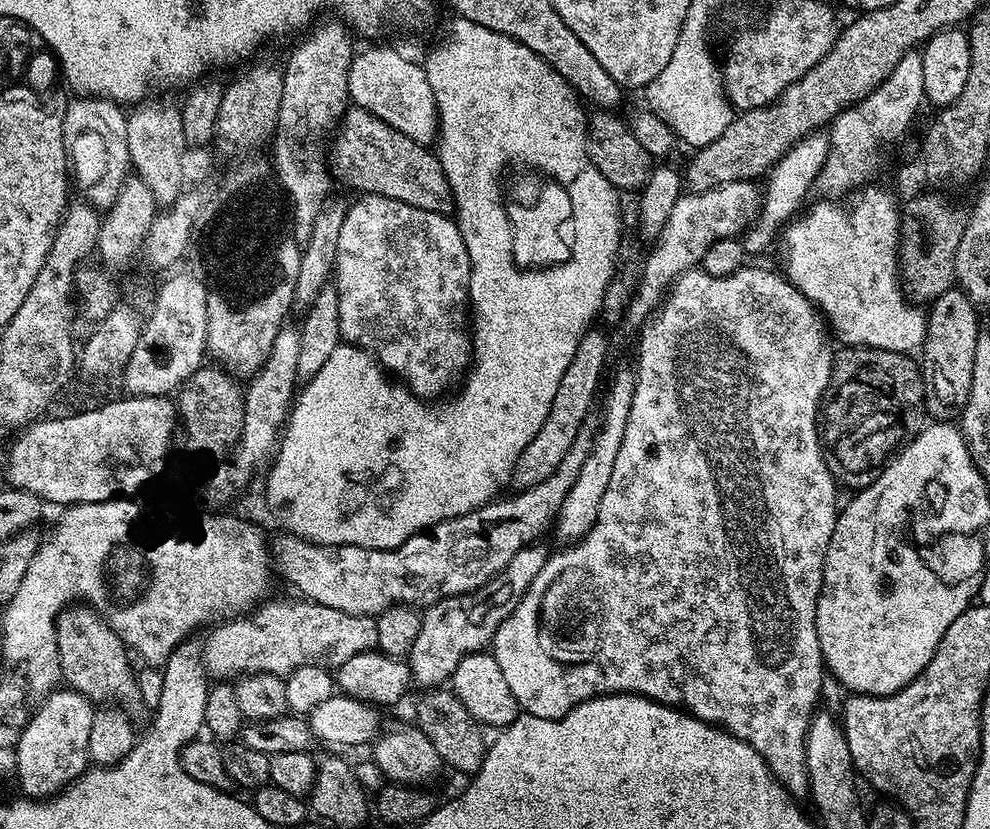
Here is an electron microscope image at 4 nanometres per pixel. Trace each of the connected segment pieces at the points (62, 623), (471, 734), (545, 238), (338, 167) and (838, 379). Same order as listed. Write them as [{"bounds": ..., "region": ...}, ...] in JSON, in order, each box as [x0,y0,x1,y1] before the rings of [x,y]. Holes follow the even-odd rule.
[{"bounds":[56,606,137,702],"region":[[[72,606],[56,621],[62,680],[93,702],[124,702],[137,691],[137,677],[128,661],[129,649],[105,620],[87,606]]]},{"bounds":[415,687,486,774],"region":[[[447,687],[429,688],[419,693],[421,696],[416,700],[416,720],[415,727],[422,730],[422,734],[426,734],[426,738],[430,738],[430,742],[434,742],[434,750],[438,750],[441,765],[453,768],[456,772],[468,772],[474,774],[482,766],[484,754],[486,751],[486,739],[480,731],[481,725],[477,723],[470,713],[467,712],[459,698],[454,692]]]},{"bounds":[506,174,572,263],"region":[[[524,174],[512,184],[512,193],[506,196],[508,225],[516,238],[516,255],[525,263],[539,263],[543,260],[564,260],[567,256],[565,233],[572,225],[570,194],[558,182],[549,182],[536,174]],[[548,183],[548,184],[547,184]],[[526,254],[544,256],[526,256]],[[554,254],[554,256],[550,256]]]},{"bounds":[330,106,453,214],"region":[[[355,106],[345,111],[335,132],[332,148],[330,144],[330,172],[337,181],[345,180],[350,187],[357,188],[357,193],[389,196],[406,202],[406,206],[445,214],[453,211],[452,191],[431,147],[406,138],[402,130],[394,130],[382,118]]]},{"bounds":[820,346,926,490],"region":[[[844,346],[841,349],[835,353],[828,391],[824,394],[820,442],[824,461],[837,485],[859,490],[872,484],[880,469],[924,427],[926,389],[921,365],[917,361],[915,364],[911,355],[882,348]]]}]

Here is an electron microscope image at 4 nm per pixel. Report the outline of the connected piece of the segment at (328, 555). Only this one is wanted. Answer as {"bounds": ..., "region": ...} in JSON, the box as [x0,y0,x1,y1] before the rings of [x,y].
{"bounds":[271,422,594,618],"region":[[[585,422],[581,425],[574,438],[574,444],[570,446],[570,450],[566,450],[566,458],[558,462],[558,470],[554,470],[554,474],[550,474],[546,482],[538,482],[538,486],[517,491],[517,496],[512,496],[509,500],[496,498],[483,504],[481,508],[474,509],[473,512],[443,520],[427,532],[410,537],[397,548],[363,548],[349,544],[332,547],[327,544],[312,544],[300,536],[283,534],[284,536],[278,537],[276,541],[271,541],[271,563],[279,575],[281,572],[300,591],[297,593],[301,597],[311,600],[314,604],[330,606],[334,610],[342,610],[355,616],[375,618],[396,604],[427,606],[437,604],[447,596],[467,596],[469,592],[497,576],[510,562],[510,558],[518,554],[518,550],[543,537],[540,535],[555,521],[562,502],[566,502],[566,494],[570,494],[570,486],[574,486],[578,473],[586,463],[586,457],[590,455],[593,435],[594,428],[591,423]]]}

